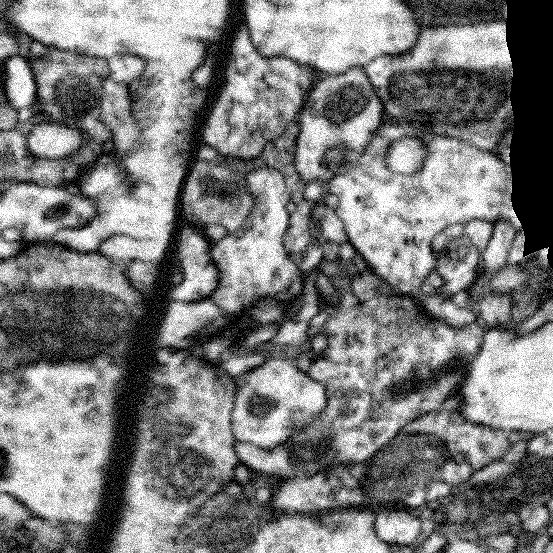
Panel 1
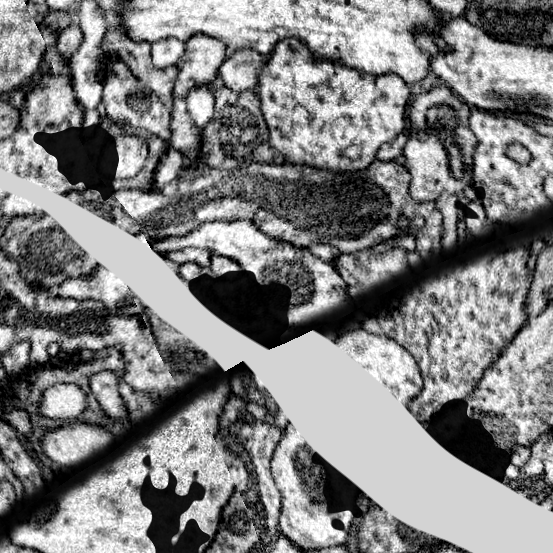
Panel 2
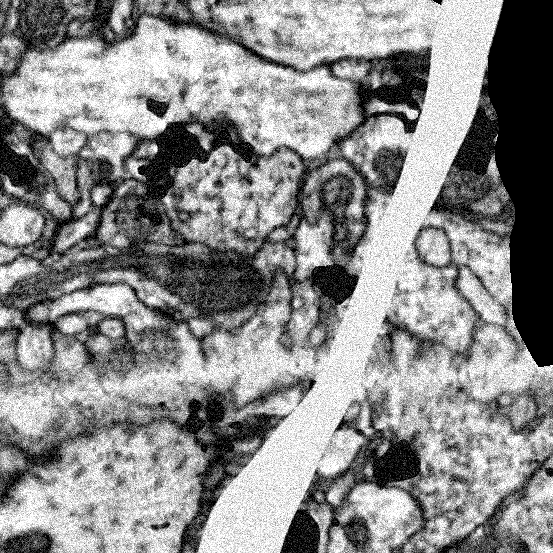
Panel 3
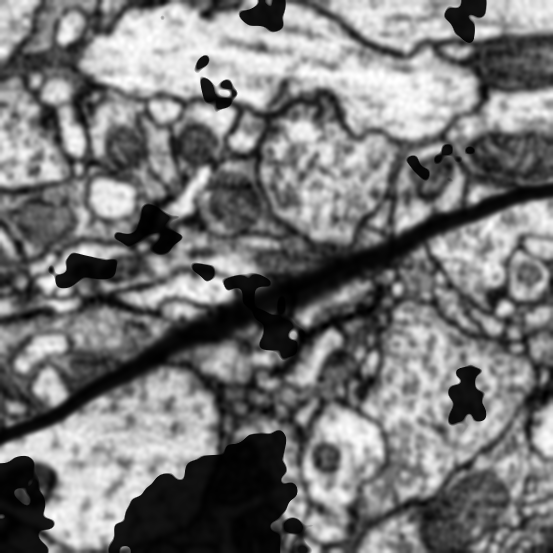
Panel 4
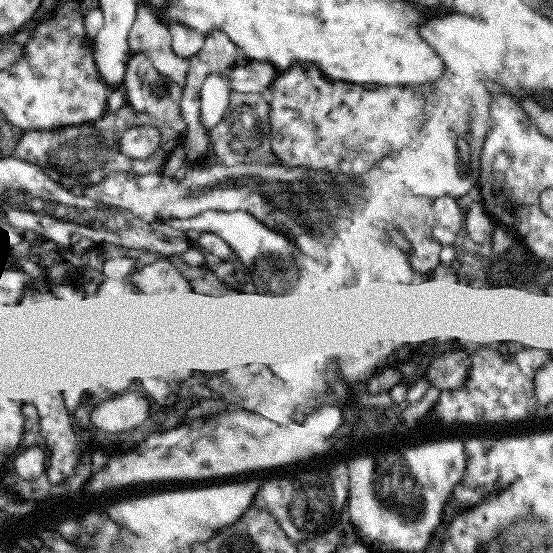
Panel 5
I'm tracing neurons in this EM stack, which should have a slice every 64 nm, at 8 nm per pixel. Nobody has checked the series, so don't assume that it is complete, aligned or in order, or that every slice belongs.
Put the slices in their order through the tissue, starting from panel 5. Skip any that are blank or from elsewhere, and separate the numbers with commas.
5, 2, 3, 4, 1

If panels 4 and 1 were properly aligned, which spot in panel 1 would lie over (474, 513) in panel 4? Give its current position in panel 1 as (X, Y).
(413, 468)

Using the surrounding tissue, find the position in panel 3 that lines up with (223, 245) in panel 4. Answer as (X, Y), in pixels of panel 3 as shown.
(122, 257)

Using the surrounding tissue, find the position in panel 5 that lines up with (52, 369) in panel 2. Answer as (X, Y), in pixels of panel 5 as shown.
(75, 250)

